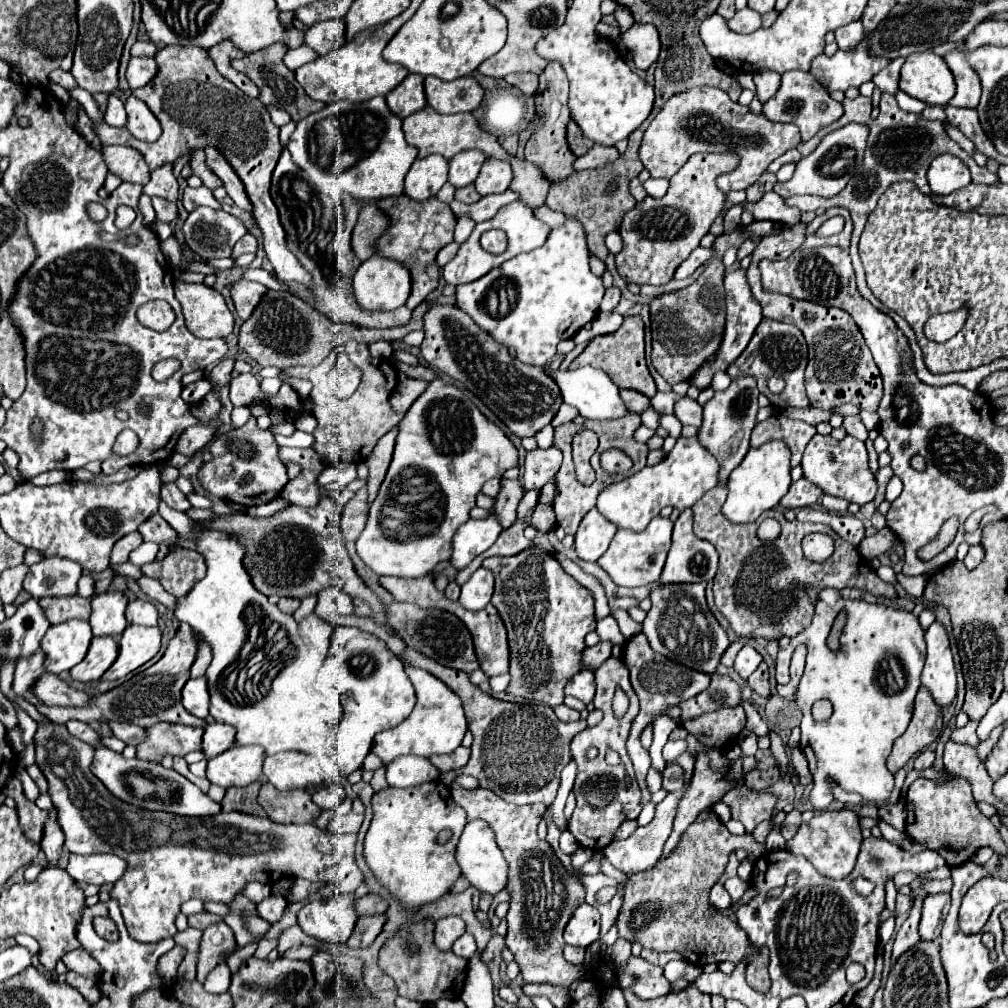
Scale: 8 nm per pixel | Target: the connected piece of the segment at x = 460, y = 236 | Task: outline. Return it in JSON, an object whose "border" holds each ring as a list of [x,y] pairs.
{"border":[[[468,216],[458,217],[457,223],[454,229],[454,241],[460,245],[468,239],[468,235],[472,233],[472,229],[475,227],[475,222]]]}

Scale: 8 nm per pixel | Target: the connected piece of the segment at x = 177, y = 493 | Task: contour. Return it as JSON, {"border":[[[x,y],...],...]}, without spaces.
{"border":[[[164,483],[164,485],[162,485],[162,501],[164,501],[168,507],[174,507],[174,509],[178,509],[178,511],[190,509],[190,503],[186,501],[186,495],[184,495],[174,483]]]}

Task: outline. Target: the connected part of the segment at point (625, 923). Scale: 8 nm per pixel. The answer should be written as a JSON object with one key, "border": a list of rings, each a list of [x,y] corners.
{"border":[[[702,811],[696,821],[684,831],[676,851],[664,859],[664,863],[654,865],[654,869],[644,871],[640,875],[630,877],[630,885],[626,887],[624,903],[620,907],[620,913],[616,917],[616,927],[618,927],[618,937],[630,941],[630,943],[640,943],[644,949],[652,951],[678,951],[686,957],[688,963],[692,965],[706,965],[706,963],[720,963],[724,959],[734,959],[738,963],[742,957],[750,957],[748,971],[746,971],[746,981],[760,993],[768,993],[770,989],[770,975],[768,975],[768,949],[762,947],[758,955],[754,955],[754,949],[748,943],[748,937],[744,931],[738,927],[738,923],[730,921],[722,913],[716,913],[712,905],[708,903],[708,891],[712,885],[720,879],[724,873],[724,867],[728,863],[730,851],[736,849],[746,849],[746,853],[752,853],[756,859],[766,853],[766,845],[758,843],[752,835],[742,835],[736,837],[732,835],[724,823],[720,823],[718,815],[714,811]]]}

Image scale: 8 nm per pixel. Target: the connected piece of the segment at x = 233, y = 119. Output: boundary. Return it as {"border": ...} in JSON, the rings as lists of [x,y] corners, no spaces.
{"border":[[[168,45],[160,49],[154,59],[158,63],[158,73],[148,85],[132,91],[132,95],[142,99],[159,120],[162,126],[160,139],[154,143],[138,141],[128,133],[128,129],[108,127],[104,119],[92,121],[94,133],[100,137],[102,145],[130,145],[138,149],[144,155],[150,171],[176,163],[178,157],[192,155],[196,149],[204,149],[208,145],[216,147],[246,185],[246,193],[254,207],[252,213],[264,235],[264,251],[276,275],[280,279],[312,285],[312,275],[286,247],[286,233],[282,229],[278,209],[270,197],[270,177],[282,145],[278,141],[278,127],[272,123],[268,109],[258,99],[244,95],[228,79],[224,79],[208,59],[208,53],[200,51],[198,47]]]}

